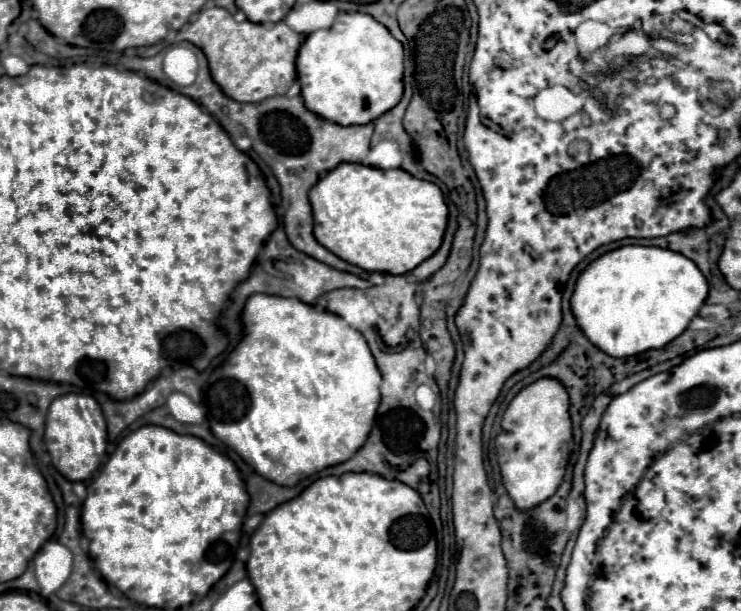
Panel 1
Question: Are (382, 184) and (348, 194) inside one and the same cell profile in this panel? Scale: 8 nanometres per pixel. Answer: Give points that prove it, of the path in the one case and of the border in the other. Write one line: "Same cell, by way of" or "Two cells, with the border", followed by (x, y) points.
Same cell, by way of (368, 186)

